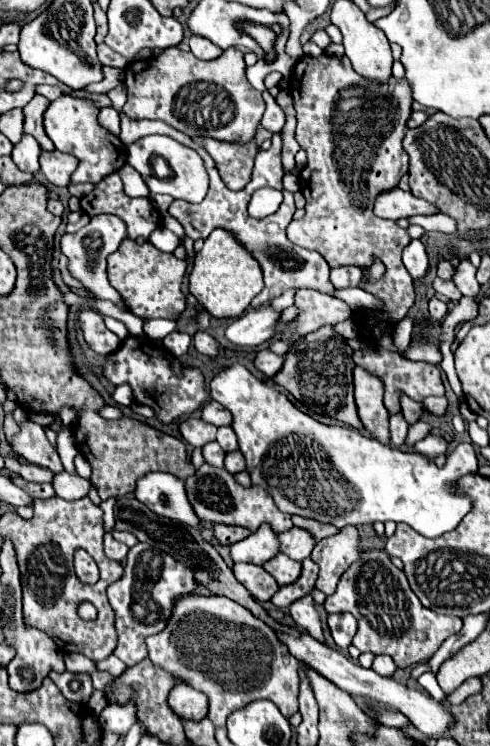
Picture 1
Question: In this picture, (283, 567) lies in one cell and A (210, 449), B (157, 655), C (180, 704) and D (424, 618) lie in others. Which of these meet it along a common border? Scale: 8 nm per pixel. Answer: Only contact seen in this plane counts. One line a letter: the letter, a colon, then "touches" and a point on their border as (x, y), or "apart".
A: apart
B: apart
C: apart
D: apart

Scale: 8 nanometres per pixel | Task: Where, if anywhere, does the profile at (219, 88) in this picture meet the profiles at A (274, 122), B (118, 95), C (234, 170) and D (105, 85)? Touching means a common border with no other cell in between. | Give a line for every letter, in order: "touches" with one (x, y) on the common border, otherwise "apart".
A: touches (265, 107)
B: touches (126, 95)
C: touches (224, 140)
D: touches (123, 75)

